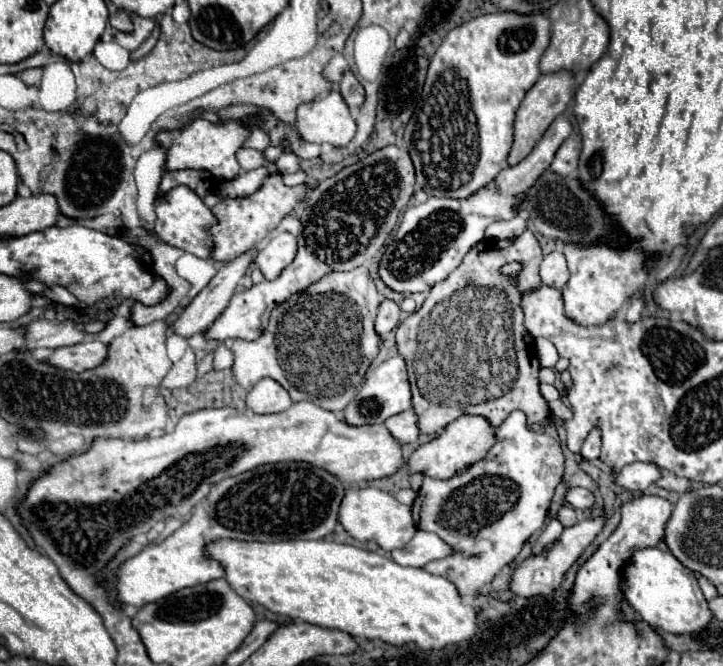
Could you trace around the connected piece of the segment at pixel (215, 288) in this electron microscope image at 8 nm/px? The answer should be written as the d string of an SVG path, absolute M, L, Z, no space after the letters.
M255 249L221 265L209 285L183 309L179 319L173 323L173 329L183 337L203 333L229 305L229 299L235 293L241 277L247 273L253 255Z

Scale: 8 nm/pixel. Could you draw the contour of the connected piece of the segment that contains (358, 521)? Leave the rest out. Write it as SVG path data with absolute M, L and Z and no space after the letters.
M375 487L347 489L339 509L339 523L345 527L345 531L351 537L359 541L375 541L385 551L401 549L415 535L415 521L411 517L411 507L399 503L395 495Z

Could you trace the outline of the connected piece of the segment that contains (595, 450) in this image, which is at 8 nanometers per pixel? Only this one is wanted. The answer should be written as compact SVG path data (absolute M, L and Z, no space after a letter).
M593 429L589 433L589 437L585 439L585 445L583 445L583 449L581 449L579 455L585 461L591 461L591 459L597 459L599 457L599 449L601 449L601 433L599 433L599 429Z

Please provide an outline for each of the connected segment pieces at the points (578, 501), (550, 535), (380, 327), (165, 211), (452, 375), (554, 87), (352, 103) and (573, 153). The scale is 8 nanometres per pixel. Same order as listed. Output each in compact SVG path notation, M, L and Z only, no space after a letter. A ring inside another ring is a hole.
M575 487L575 489L569 489L567 491L567 503L575 509L591 509L593 503L595 503L595 497L589 489L583 489L583 487Z
M553 519L553 521L543 529L543 537L545 537L545 541L557 541L559 535L561 535L561 531L563 531L561 523L559 523L557 519Z
M383 301L381 305L379 305L379 313L377 313L377 321L375 321L375 331L383 337L383 335L387 335L391 329L395 329L397 327L397 323L399 323L399 313L401 313L401 309L399 309L399 305L395 303L395 301Z
M177 187L165 195L165 199L155 201L155 211L157 211L157 223L155 223L155 233L161 241L179 247L187 253L193 253L201 259L209 259L213 253L213 237L211 237L211 227L217 223L215 215L211 209L189 189L189 187Z
M529 229L513 239L483 239L465 255L463 263L445 281L433 285L423 307L399 323L395 333L397 351L407 363L413 409L419 415L419 429L423 433L437 433L463 413L483 415L493 427L499 427L515 409L527 415L529 425L541 423L549 417L549 403L539 391L539 365L531 363L529 357L531 339L527 337L521 309L521 297L541 287L541 259L541 247ZM515 261L521 263L521 271L515 277L503 275L501 267Z
M555 71L555 73L545 73L537 79L537 83L527 91L525 99L521 101L521 107L515 117L515 141L509 153L509 165L519 163L525 155L531 153L531 149L537 145L537 141L543 137L545 129L551 125L551 121L561 115L573 95L575 87L575 75L571 71Z
M347 71L343 75L343 79L339 83L339 91L341 91L341 95L349 107L361 107L365 101L365 89L351 71Z
M569 137L563 141L563 145L557 149L555 159L551 161L551 171L555 171L557 175L569 175L577 169L577 161L579 161L579 153L581 153L581 141L575 137Z

